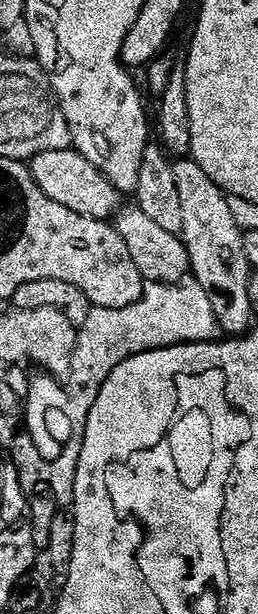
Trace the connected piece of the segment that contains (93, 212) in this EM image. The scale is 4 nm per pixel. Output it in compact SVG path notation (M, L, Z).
M74 148L62 152L42 152L37 158L31 159L30 169L42 192L46 192L50 200L58 200L62 208L70 208L70 212L108 220L121 209L120 191L101 170L94 168L94 164L90 164L90 160L86 160L86 156Z

